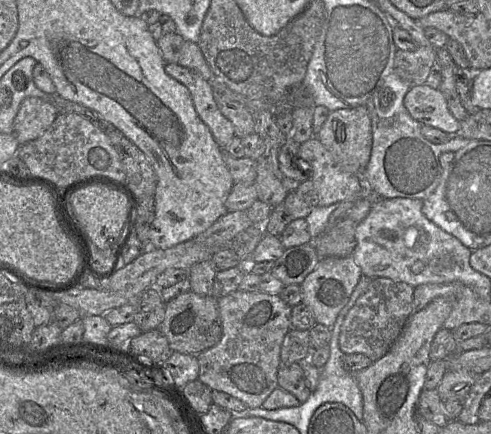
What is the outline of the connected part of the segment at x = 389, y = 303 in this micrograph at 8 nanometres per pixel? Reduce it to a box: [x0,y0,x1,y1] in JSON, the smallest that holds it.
[339,277,414,362]

